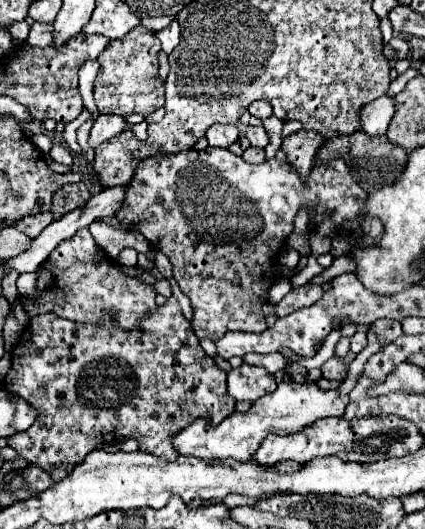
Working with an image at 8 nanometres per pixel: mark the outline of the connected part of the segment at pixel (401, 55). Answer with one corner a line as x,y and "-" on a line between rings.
393,37
393,39
389,41
389,45
391,45
391,47
393,47
393,51
395,51
395,63
407,57
407,53
409,53
409,45
407,45
403,39

